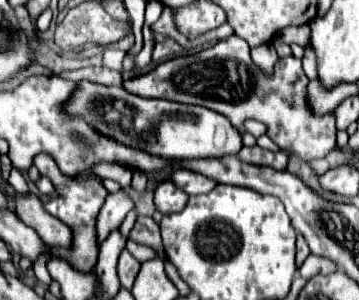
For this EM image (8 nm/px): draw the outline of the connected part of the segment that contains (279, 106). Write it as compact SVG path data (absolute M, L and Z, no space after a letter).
M231 35L219 41L215 47L197 55L175 57L157 65L151 73L129 79L123 87L139 97L169 99L185 105L201 105L221 113L231 121L235 129L241 129L247 119L255 119L267 125L267 135L283 149L299 155L303 161L325 157L337 147L335 117L315 117L307 105L307 77L301 69L301 61L295 57L279 59L272 76L263 75L249 57L249 45Z

